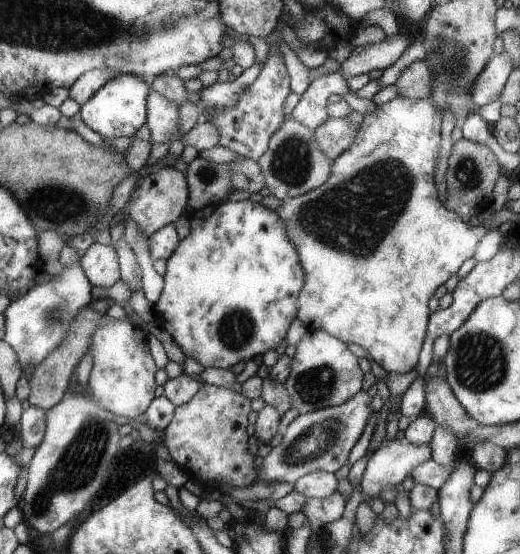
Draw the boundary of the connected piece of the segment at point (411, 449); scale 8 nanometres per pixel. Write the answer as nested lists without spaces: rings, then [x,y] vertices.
[[[406,439],[395,440],[386,440],[382,446],[380,445],[370,456],[366,469],[362,476],[361,481],[361,495],[362,495],[362,504],[368,504],[372,506],[370,502],[372,500],[380,499],[380,492],[384,488],[398,488],[399,484],[402,484],[402,481],[418,464],[426,462],[426,460],[432,459],[432,449],[430,444],[422,444],[422,446],[416,446],[416,444],[410,444],[406,442]]]

